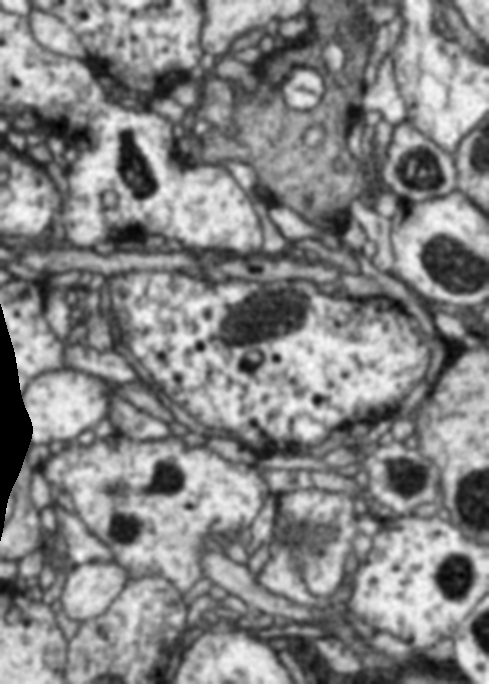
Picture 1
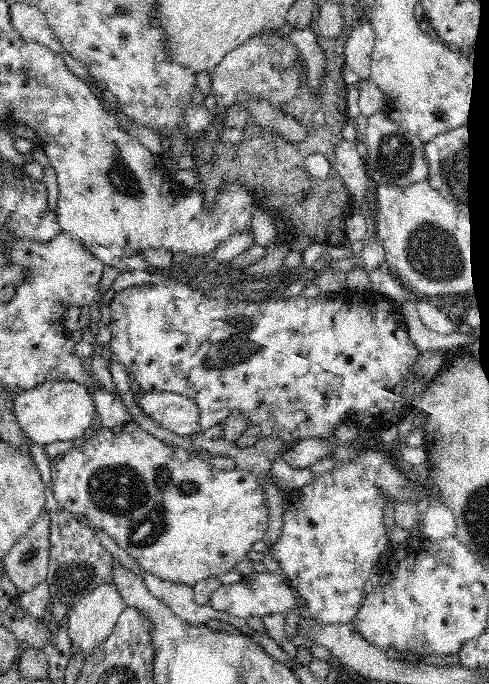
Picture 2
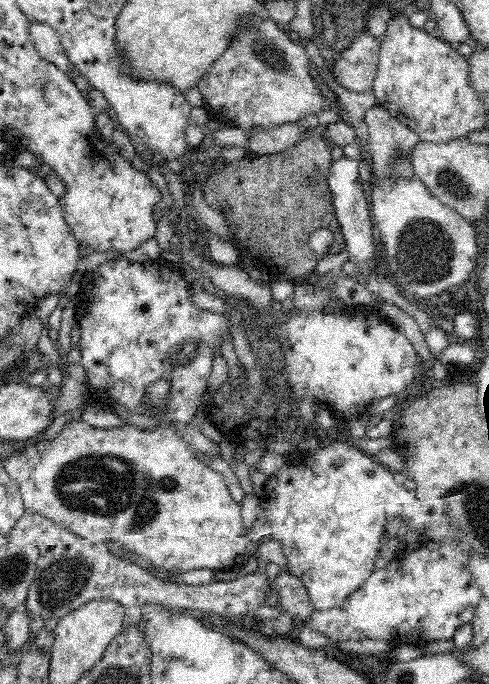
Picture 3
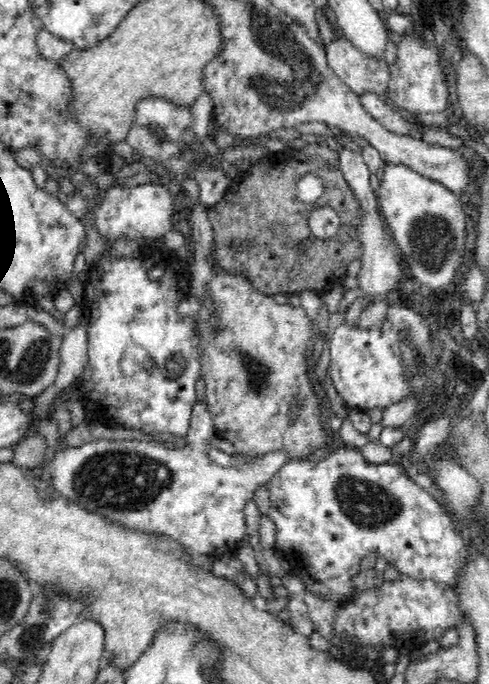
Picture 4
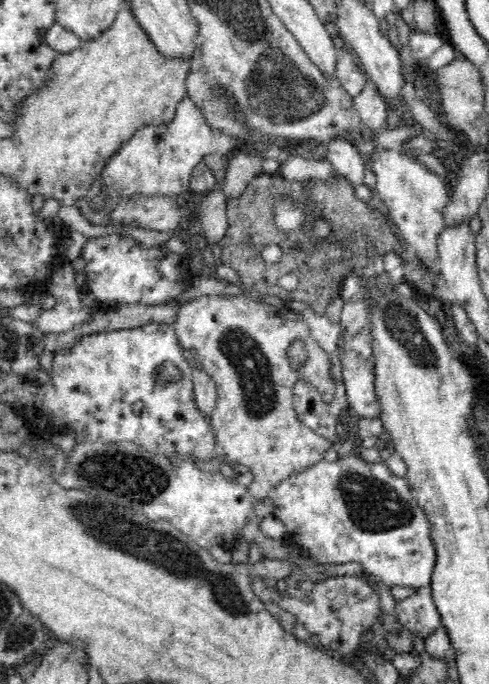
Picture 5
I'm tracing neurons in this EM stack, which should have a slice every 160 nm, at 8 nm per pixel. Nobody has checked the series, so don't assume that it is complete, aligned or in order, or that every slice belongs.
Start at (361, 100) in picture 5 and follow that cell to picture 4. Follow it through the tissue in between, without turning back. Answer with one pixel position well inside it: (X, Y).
(384, 114)

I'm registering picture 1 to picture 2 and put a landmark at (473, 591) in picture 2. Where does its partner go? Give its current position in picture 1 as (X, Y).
(460, 577)

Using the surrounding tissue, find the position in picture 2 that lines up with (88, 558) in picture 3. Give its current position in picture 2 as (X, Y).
(90, 562)

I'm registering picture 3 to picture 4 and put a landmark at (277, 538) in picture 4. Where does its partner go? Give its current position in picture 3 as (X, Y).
(290, 537)

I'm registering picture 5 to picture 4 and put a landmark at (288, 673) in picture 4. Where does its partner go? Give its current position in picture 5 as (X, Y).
(284, 672)

